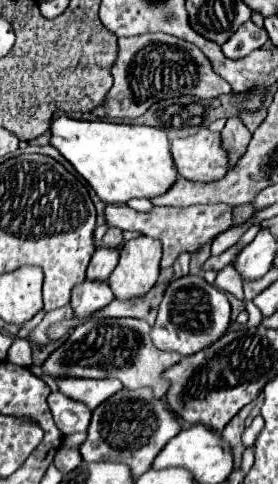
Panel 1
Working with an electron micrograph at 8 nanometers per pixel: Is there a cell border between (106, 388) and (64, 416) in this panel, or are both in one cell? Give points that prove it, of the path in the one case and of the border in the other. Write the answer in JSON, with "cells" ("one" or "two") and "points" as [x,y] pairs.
{"cells":"two","points":[[60,391],[67,398],[71,398],[71,400],[86,404],[87,408],[92,411]]}

